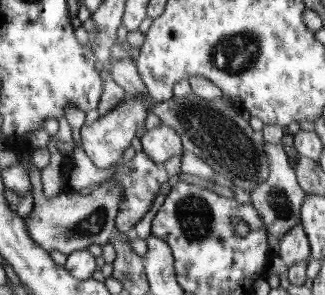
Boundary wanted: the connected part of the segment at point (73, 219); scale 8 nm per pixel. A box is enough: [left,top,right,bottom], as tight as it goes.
[25,178,123,256]

